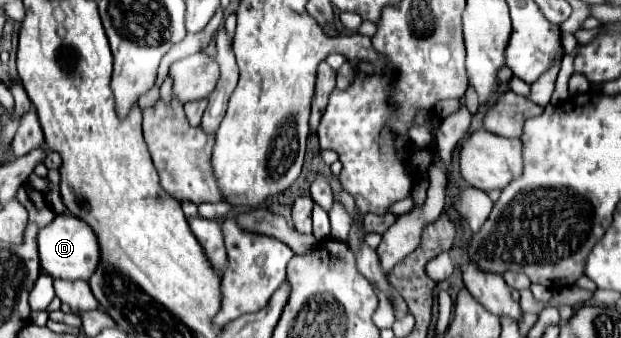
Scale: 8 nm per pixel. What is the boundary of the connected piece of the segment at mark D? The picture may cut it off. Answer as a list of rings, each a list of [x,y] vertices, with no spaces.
[[[57,215],[49,225],[41,227],[37,233],[37,249],[41,267],[55,279],[89,279],[99,263],[99,245],[95,241],[95,233],[91,233],[91,227],[85,225],[85,221],[79,221],[73,215]]]

